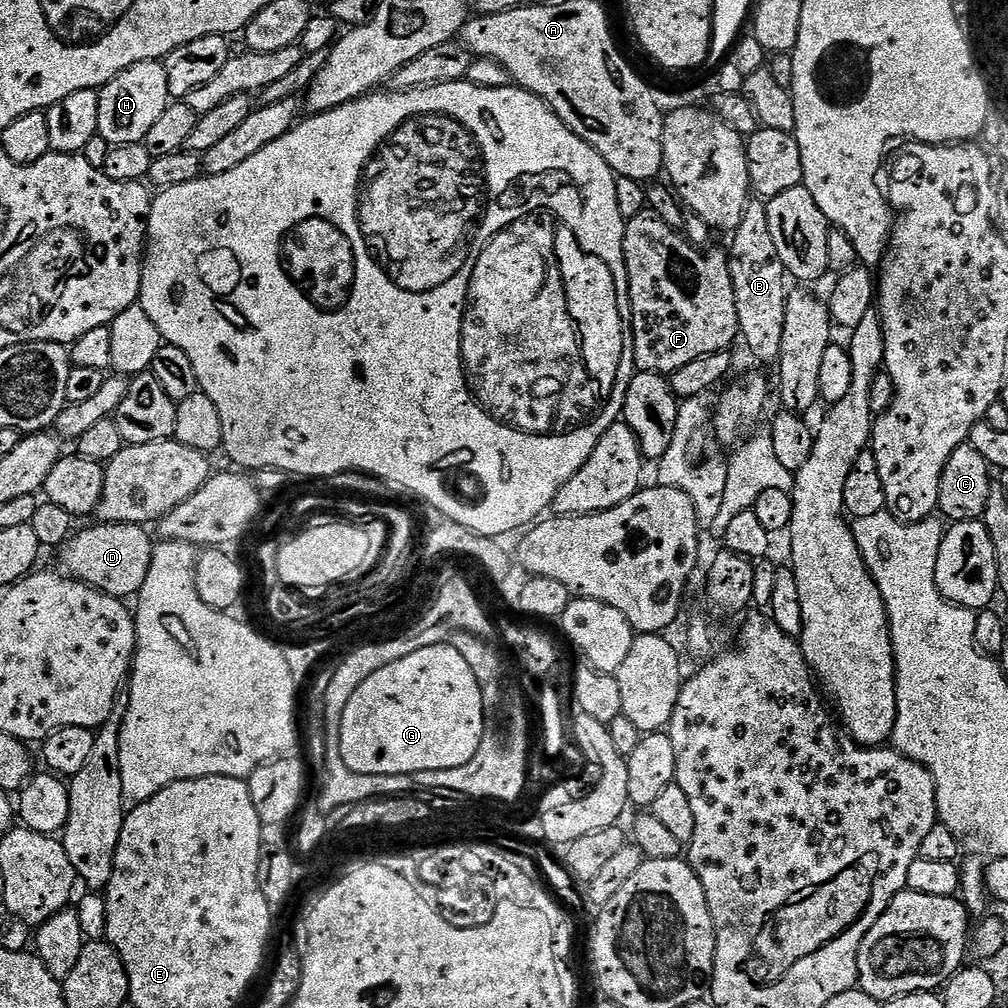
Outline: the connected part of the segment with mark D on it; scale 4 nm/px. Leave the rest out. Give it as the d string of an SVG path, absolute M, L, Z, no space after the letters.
M96 522L93 528L84 528L79 532L80 529L63 545L63 571L71 579L81 580L107 596L132 598L139 594L146 582L146 573L150 571L154 547L154 540L148 537L149 529L139 524Z

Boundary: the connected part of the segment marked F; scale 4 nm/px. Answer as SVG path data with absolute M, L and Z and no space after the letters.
M641 214L627 221L624 226L624 265L628 271L628 307L630 309L630 352L634 357L634 364L641 372L658 372L671 374L677 372L686 362L694 362L694 358L702 358L702 354L714 354L731 349L732 343L737 343L740 327L738 326L738 306L734 306L734 286L730 282L728 257L723 251L712 252L703 256L686 237L680 236L677 229L666 226L656 216Z

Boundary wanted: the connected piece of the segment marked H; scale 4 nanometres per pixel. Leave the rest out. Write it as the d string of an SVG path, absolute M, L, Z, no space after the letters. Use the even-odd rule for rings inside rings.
M159 60L138 62L122 70L109 84L99 89L98 134L111 146L114 144L139 144L144 141L150 126L162 118L170 97L166 86L166 70Z

